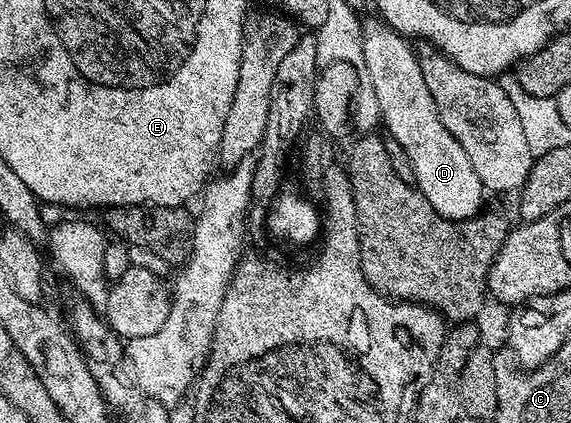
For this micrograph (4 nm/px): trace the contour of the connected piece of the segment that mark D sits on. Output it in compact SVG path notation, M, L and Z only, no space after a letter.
M373 16L362 21L362 46L368 63L368 76L372 79L372 91L376 91L376 103L380 103L380 121L384 129L386 125L385 132L394 137L404 151L408 151L408 159L412 159L414 185L440 216L447 217L449 221L463 221L476 216L484 209L482 180L480 175L476 175L476 167L472 167L472 159L468 159L464 147L460 147L448 127L440 123L432 91L428 91L424 71L420 71L415 46L397 33L393 25L386 24L381 16Z

